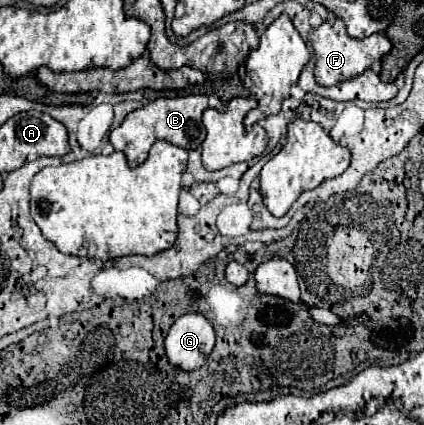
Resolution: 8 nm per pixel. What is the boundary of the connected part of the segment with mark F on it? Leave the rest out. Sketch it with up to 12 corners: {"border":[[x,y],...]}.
{"border":[[341,19],[309,33],[315,79],[361,75],[391,51],[383,33],[353,39]]}

